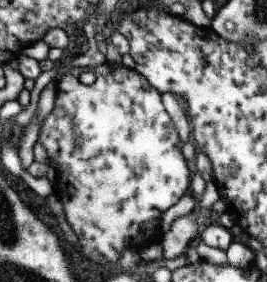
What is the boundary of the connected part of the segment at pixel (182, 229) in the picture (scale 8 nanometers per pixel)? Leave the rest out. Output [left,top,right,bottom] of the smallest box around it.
[162,210,196,259]

